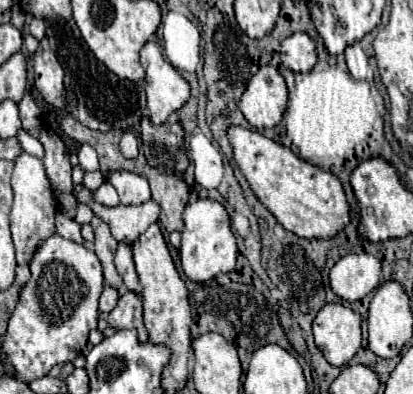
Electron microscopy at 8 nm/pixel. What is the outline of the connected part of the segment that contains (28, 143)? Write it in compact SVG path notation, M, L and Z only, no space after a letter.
M20 130L20 132L16 134L16 138L18 138L18 144L22 146L22 150L28 150L32 156L42 156L42 154L44 154L42 144L40 144L34 136L30 136L28 132Z

